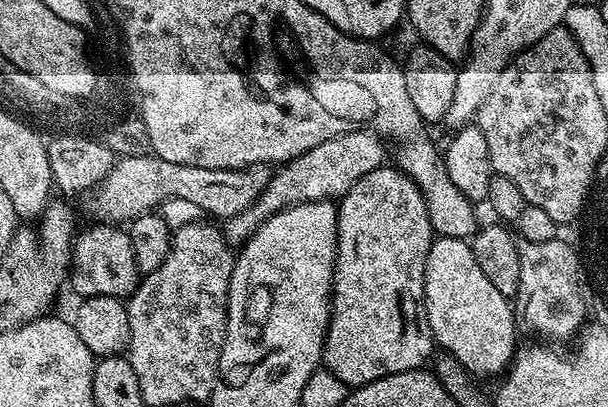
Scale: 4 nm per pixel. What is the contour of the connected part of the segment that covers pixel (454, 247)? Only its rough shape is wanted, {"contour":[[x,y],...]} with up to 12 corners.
{"contour":[[432,241],[423,300],[436,343],[499,376],[517,314],[470,241]]}

